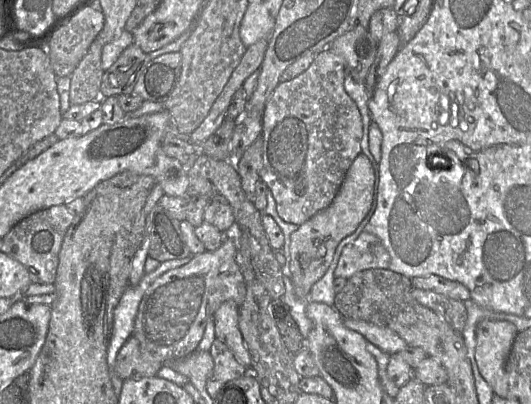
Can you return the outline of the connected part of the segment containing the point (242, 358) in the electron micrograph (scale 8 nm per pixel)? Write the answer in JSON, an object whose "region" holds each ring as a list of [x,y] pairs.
{"region":[[[226,301],[220,305],[214,315],[215,335],[231,350],[236,360],[251,369],[251,357],[239,329],[239,306]]]}

